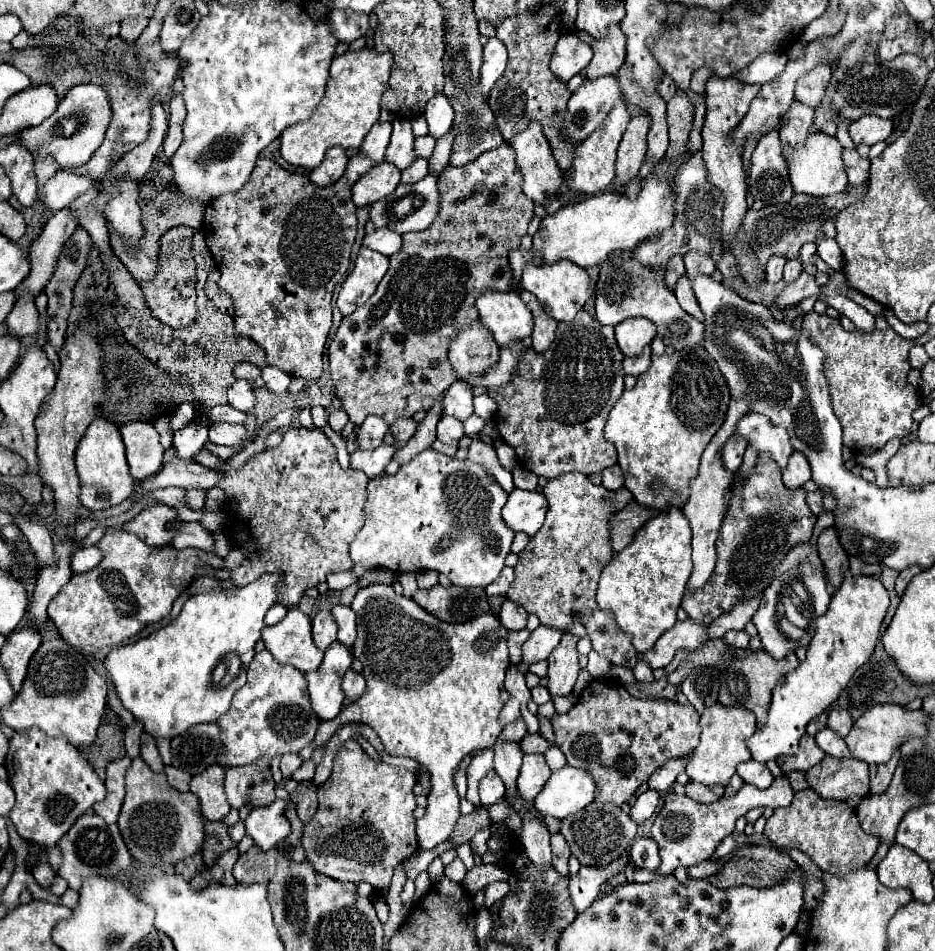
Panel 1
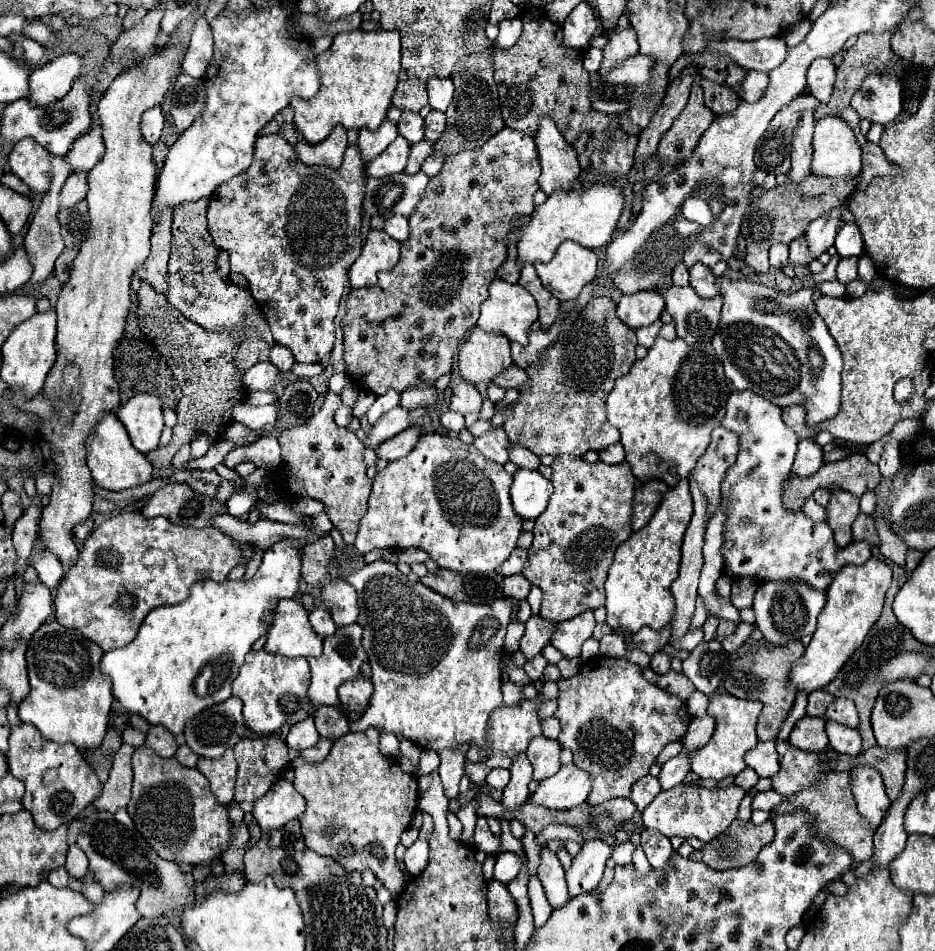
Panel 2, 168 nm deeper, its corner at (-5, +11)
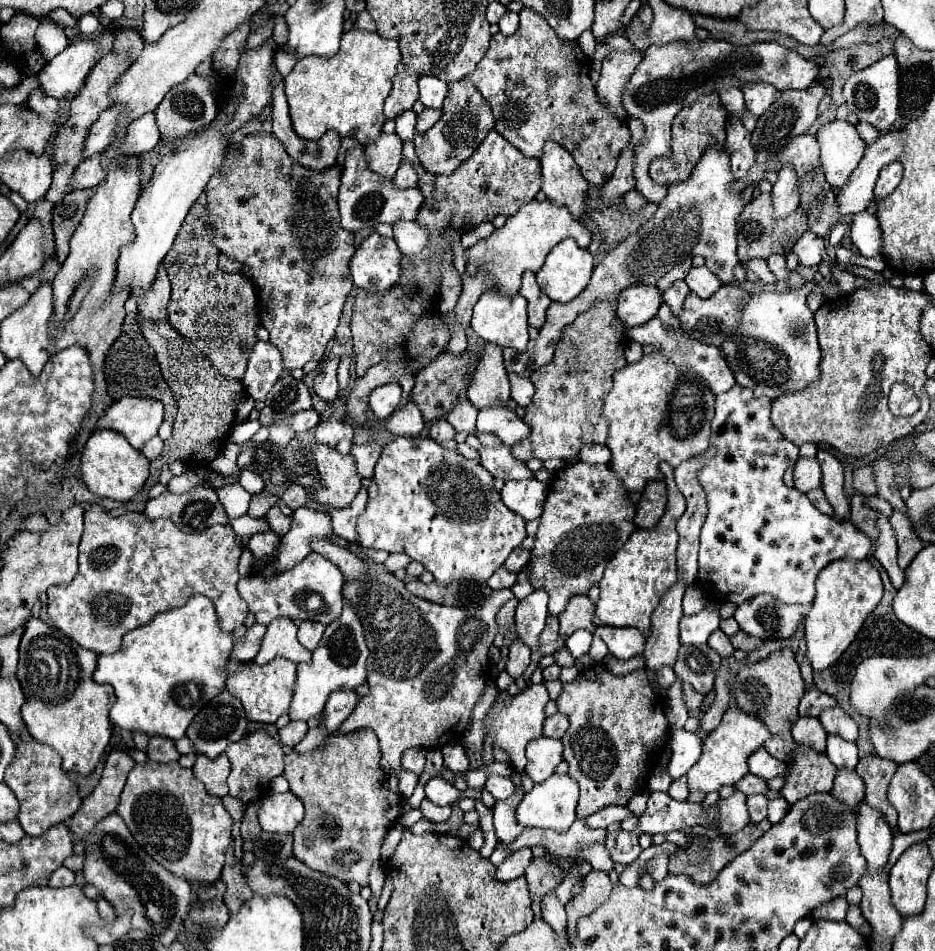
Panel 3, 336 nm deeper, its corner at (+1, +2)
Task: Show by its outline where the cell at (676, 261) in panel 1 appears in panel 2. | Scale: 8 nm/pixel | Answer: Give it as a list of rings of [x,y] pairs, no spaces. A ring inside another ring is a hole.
[[[678,262],[672,270],[672,284],[674,286],[688,286],[688,270],[682,262]]]

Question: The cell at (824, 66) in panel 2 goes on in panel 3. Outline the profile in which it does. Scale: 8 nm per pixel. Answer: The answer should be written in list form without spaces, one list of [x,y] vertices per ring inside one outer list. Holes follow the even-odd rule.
[[[708,37],[704,41],[696,39],[690,43],[668,43],[668,45],[650,45],[644,51],[644,57],[628,81],[624,91],[624,109],[630,117],[640,119],[646,125],[644,143],[636,147],[634,157],[634,179],[636,191],[642,193],[648,201],[660,203],[666,197],[666,185],[656,185],[648,175],[648,165],[656,157],[670,155],[670,127],[674,115],[694,103],[696,99],[710,95],[714,91],[724,91],[730,87],[744,87],[748,83],[770,83],[784,89],[806,89],[812,81],[818,79],[816,61],[800,57],[796,51],[786,49],[774,41],[752,43],[752,45],[732,45]]]

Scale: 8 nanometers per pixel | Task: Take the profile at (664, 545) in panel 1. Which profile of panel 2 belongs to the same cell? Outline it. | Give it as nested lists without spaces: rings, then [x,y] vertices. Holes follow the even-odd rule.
[[[680,480],[676,488],[666,492],[650,522],[638,532],[632,532],[632,536],[616,550],[606,578],[606,624],[610,628],[622,626],[638,632],[642,626],[662,630],[670,624],[672,614],[676,612],[670,584],[678,578],[680,546],[690,518],[692,496],[688,492],[688,480]]]

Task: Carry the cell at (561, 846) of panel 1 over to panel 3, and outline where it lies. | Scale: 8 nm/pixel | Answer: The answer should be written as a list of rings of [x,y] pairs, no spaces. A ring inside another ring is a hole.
[[[536,857],[530,861],[530,865],[526,869],[526,879],[528,879],[528,889],[530,889],[532,899],[542,901],[546,891],[556,887],[552,869],[554,869],[554,865],[552,865],[552,859],[548,859],[548,857]]]

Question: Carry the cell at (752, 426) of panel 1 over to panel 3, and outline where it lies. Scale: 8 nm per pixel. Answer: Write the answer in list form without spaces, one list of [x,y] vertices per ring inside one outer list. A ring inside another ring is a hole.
[[[738,385],[716,397],[716,413],[710,421],[710,447],[714,447],[716,453],[698,471],[698,481],[708,499],[708,515],[702,525],[696,585],[712,599],[736,605],[762,593],[772,595],[782,603],[810,605],[814,601],[816,575],[836,559],[866,559],[872,541],[846,519],[838,521],[836,517],[820,513],[808,501],[806,493],[784,485],[782,475],[796,463],[798,445],[782,437],[772,425],[770,407],[772,399],[754,397],[754,391]]]

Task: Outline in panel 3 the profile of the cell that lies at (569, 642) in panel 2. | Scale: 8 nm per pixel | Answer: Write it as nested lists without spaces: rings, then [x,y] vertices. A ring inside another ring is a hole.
[[[574,595],[566,609],[558,615],[560,621],[560,635],[564,639],[568,639],[574,631],[578,629],[586,629],[586,631],[594,631],[594,623],[592,623],[592,615],[594,615],[594,603],[590,601],[588,595]]]

